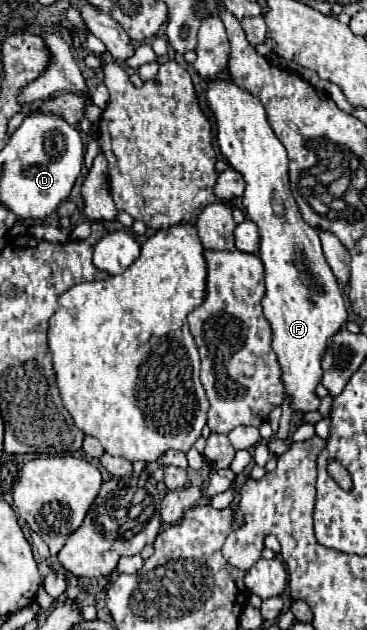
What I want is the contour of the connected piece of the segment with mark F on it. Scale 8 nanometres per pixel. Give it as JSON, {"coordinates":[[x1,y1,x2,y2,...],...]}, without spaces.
{"coordinates":[[221,70,213,80,205,80,205,98,217,120,217,142,219,142,221,154,225,156,229,166,241,172,245,178,245,194,243,194,245,216,259,226,259,234,261,234,259,258,263,260,263,266,265,266,265,286,267,286,267,292,263,298,263,314,273,330,273,350,283,368,285,392,291,394,291,406,295,410,317,411,319,398,315,396,315,386,321,380,321,356,327,348,327,340,347,320,347,308,341,296,341,288,329,264,325,262,317,230,301,218,295,198,291,196,289,178,287,178,287,162,289,162,287,152,285,152,285,146,273,134,267,122,263,104,257,100,257,96,253,96,251,92,235,84,229,70]]}

